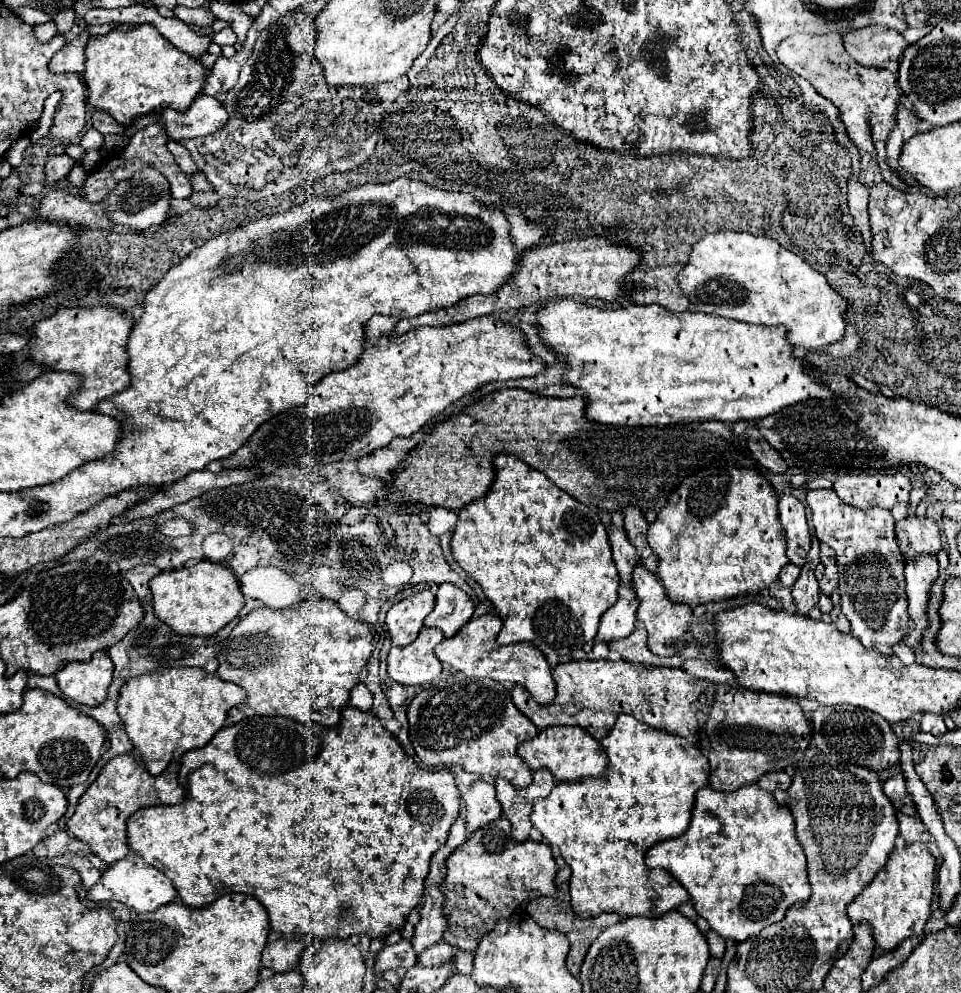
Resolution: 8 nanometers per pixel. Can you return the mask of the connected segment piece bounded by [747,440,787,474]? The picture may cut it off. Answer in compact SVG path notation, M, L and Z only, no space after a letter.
M749 440L747 442L753 458L767 468L773 474L785 474L787 472L787 462L779 456L779 452L775 452L775 448L771 448L771 444L767 444L765 440Z

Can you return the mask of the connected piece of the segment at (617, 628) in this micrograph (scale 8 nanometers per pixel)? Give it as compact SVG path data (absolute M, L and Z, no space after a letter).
M621 584L617 602L601 616L597 642L613 642L619 638L627 638L635 630L635 610L637 596L631 588Z

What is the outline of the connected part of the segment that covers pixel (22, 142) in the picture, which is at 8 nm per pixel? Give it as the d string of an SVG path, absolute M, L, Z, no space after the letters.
M23 136L19 138L12 147L6 153L6 160L12 166L12 168L16 169L20 166L22 162L22 156L25 149L30 145L31 141L28 136Z

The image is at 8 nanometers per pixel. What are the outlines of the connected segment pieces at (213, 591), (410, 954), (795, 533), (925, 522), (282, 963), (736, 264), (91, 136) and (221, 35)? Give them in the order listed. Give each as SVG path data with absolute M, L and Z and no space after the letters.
M201 560L193 566L177 568L171 572L159 572L149 582L149 588L153 596L155 616L163 620L167 626L171 626L171 630L177 634L215 634L219 628L229 624L239 614L245 602L235 574L229 568L209 560Z
M401 940L391 946L383 946L383 950L377 954L377 974L385 970L395 968L411 968L417 962L417 956L411 948L409 940Z
M791 494L781 496L779 498L779 520L785 528L787 558L801 568L811 548L811 534L809 534L809 524L807 524L803 502Z
M905 518L895 524L895 534L905 558L915 558L921 554L935 556L941 550L939 528L933 518Z
M281 934L279 940L269 942L263 950L261 964L271 968L273 972L287 972L299 966L301 952L303 952L303 942L301 940L285 940Z
M747 232L707 234L693 244L689 262L677 280L699 312L749 324L783 324L795 348L819 350L845 336L849 302L827 284L823 274L773 238Z
M89 130L83 138L81 138L81 148L89 150L89 148L101 148L103 146L103 134L99 134L97 130Z
M223 28L223 30L219 30L219 32L213 32L211 34L211 40L215 42L215 44L219 44L219 46L225 46L225 44L235 44L237 42L237 36L233 34L233 30L231 28Z

